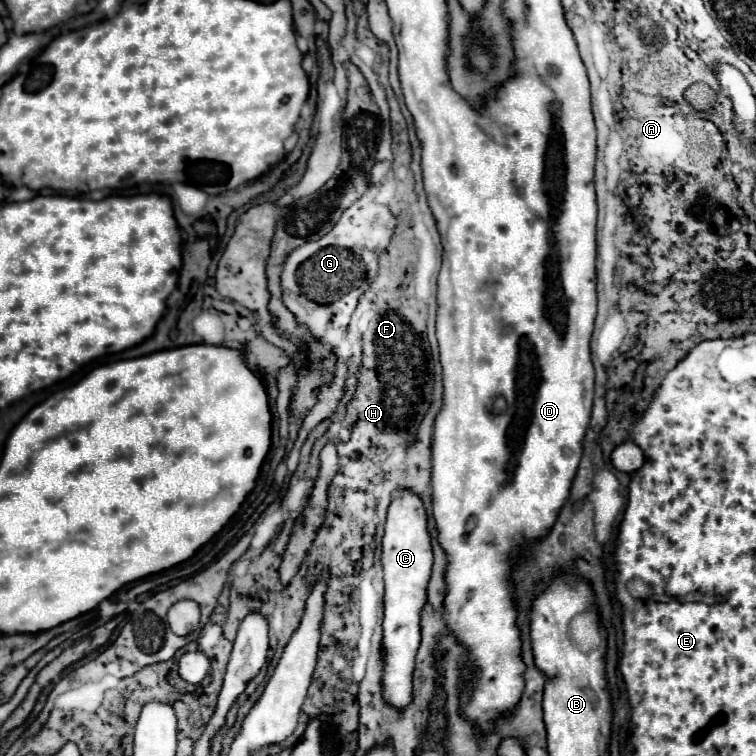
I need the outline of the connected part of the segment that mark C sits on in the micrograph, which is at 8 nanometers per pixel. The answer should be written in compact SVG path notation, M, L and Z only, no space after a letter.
M402 490L402 496L394 500L388 508L386 532L382 540L382 568L384 568L384 634L382 634L382 658L384 658L384 674L382 674L382 698L388 706L396 710L404 710L412 702L412 672L414 658L420 646L420 610L426 602L426 584L432 570L432 546L430 534L426 528L426 512L422 500L414 496L410 490Z

